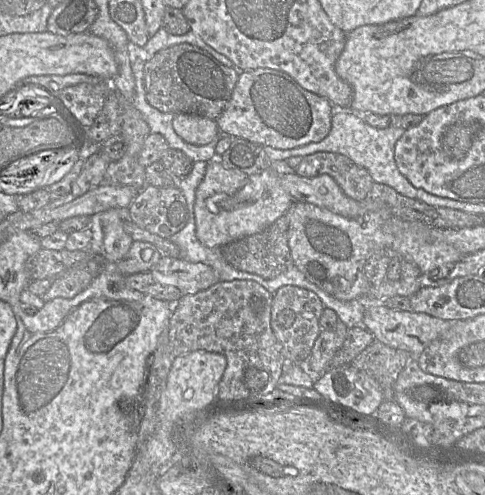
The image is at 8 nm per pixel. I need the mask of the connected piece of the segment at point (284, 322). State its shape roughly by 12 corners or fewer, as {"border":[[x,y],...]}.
{"border":[[285,285],[271,327],[286,360],[306,364],[321,332],[317,294]]}

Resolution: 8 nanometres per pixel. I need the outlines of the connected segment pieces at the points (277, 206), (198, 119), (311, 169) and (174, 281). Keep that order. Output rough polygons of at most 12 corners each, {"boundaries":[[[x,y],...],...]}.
{"boundaries":[[[211,160],[196,189],[208,248],[252,236],[293,202],[272,168]],[[175,115],[172,126],[185,142],[209,144],[220,133],[216,120]],[[333,152],[304,156],[295,173],[328,175],[353,200],[368,199],[366,169]],[[162,257],[157,281],[195,294],[220,281],[212,267]]]}

